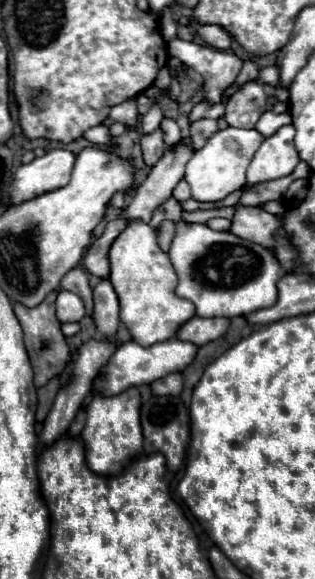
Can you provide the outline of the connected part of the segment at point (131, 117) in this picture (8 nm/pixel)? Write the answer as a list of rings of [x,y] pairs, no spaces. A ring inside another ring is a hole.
[[[129,98],[117,106],[111,108],[109,116],[107,116],[107,124],[113,122],[123,122],[125,126],[135,126],[139,120],[139,112],[137,112],[137,98]]]

